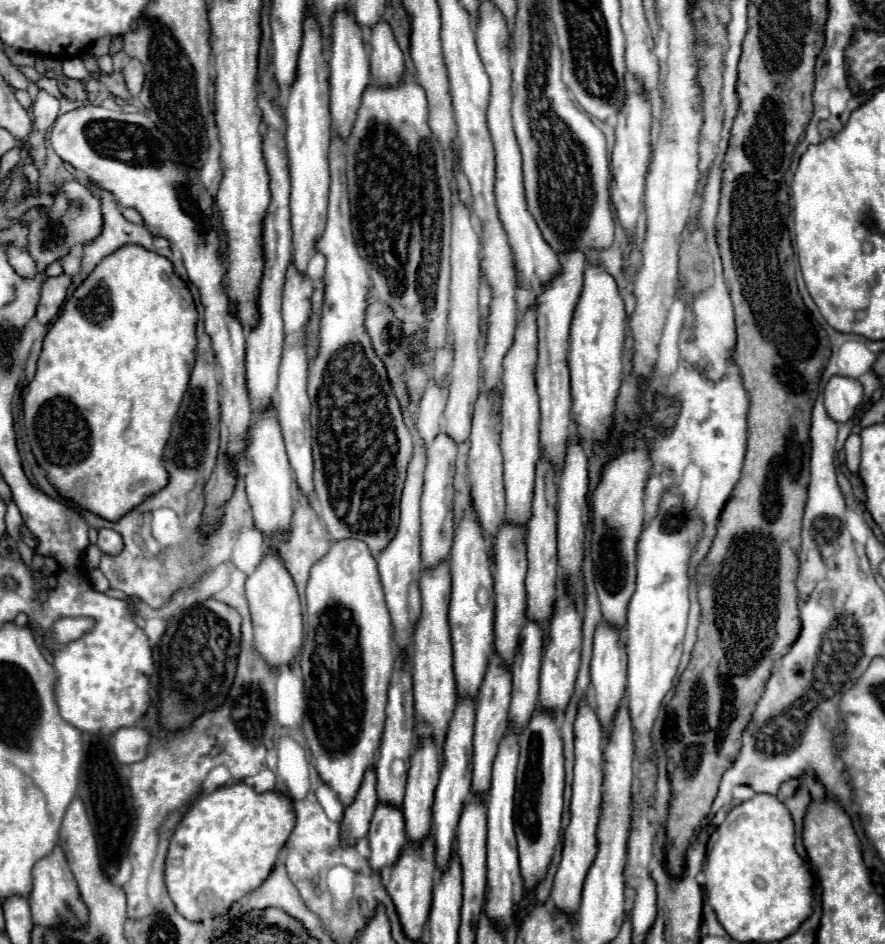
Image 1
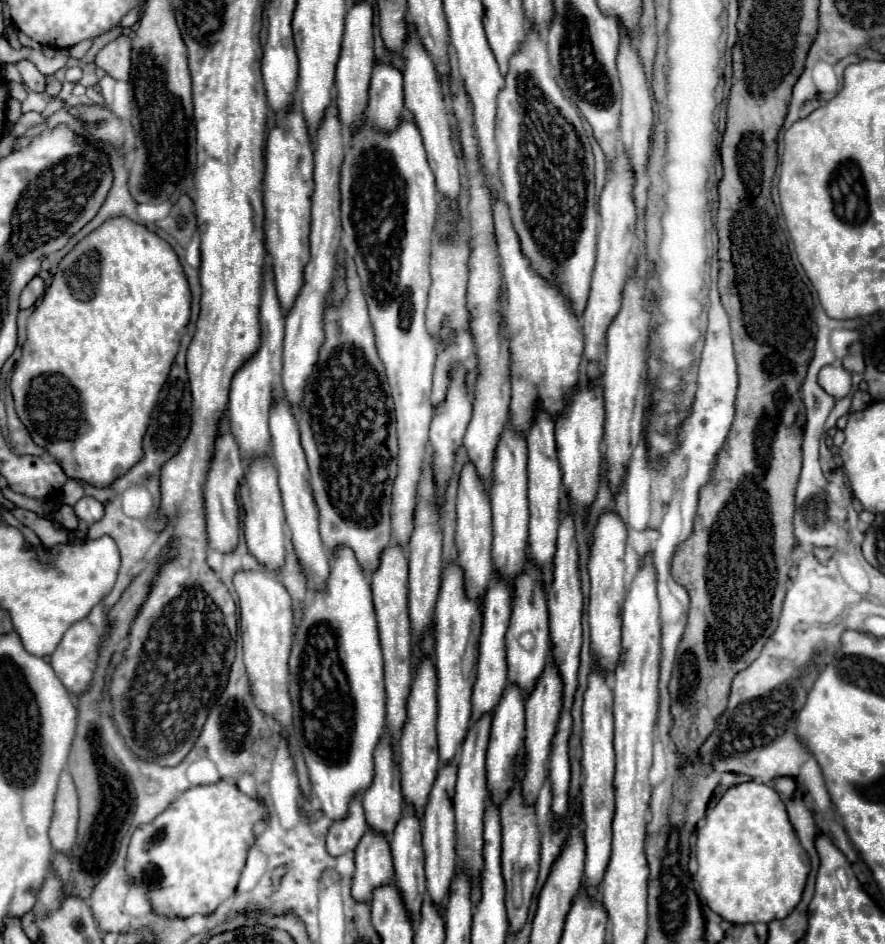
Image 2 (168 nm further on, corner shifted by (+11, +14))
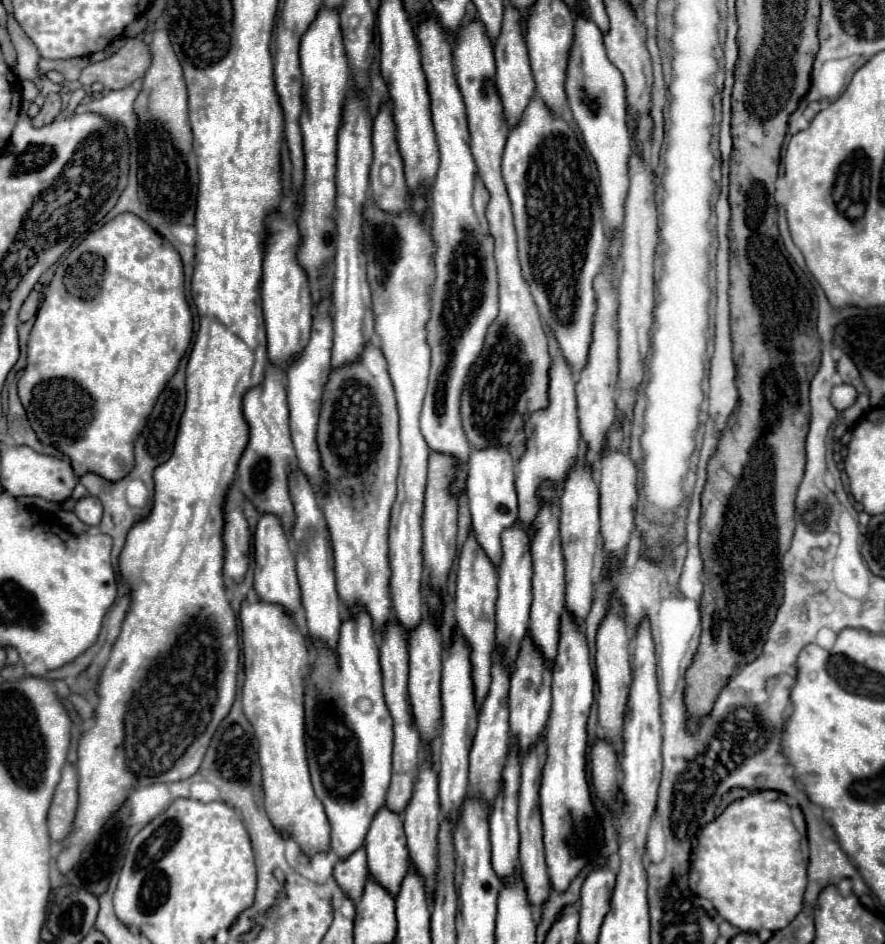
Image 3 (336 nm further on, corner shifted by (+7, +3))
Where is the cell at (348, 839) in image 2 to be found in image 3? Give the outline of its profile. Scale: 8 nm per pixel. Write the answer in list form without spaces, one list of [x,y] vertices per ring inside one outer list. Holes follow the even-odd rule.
[[[364,845],[360,849],[356,849],[356,853],[344,857],[344,859],[338,859],[338,863],[334,865],[336,883],[354,901],[358,901],[362,897],[366,875],[368,875],[368,865],[366,865],[366,857],[364,857]]]

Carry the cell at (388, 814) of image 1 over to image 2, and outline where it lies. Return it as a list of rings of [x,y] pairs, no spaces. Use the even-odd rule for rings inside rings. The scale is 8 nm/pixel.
[[[368,830],[356,848],[356,872],[352,882],[352,898],[370,902],[378,886],[392,884],[392,854],[384,834]]]

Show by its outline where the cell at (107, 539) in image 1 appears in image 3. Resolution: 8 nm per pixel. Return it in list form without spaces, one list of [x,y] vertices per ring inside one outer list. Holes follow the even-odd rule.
[[[86,495],[76,503],[74,513],[82,523],[86,523],[90,527],[98,527],[100,519],[102,519],[102,503],[96,497]]]

